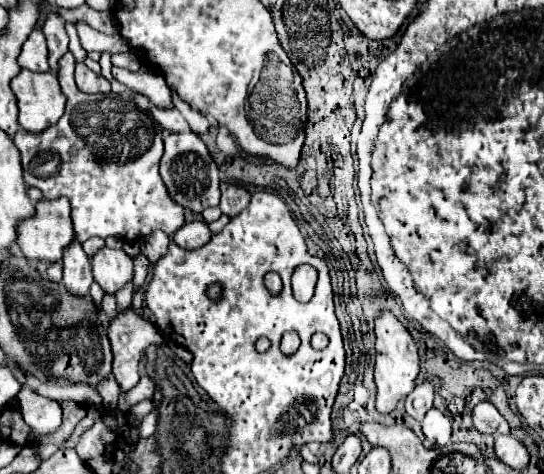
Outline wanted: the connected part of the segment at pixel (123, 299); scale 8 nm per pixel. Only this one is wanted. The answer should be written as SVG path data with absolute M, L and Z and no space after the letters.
M131 280L122 288L122 290L119 290L115 297L116 297L116 303L118 306L119 311L125 311L132 305L132 296L133 296L133 281Z

